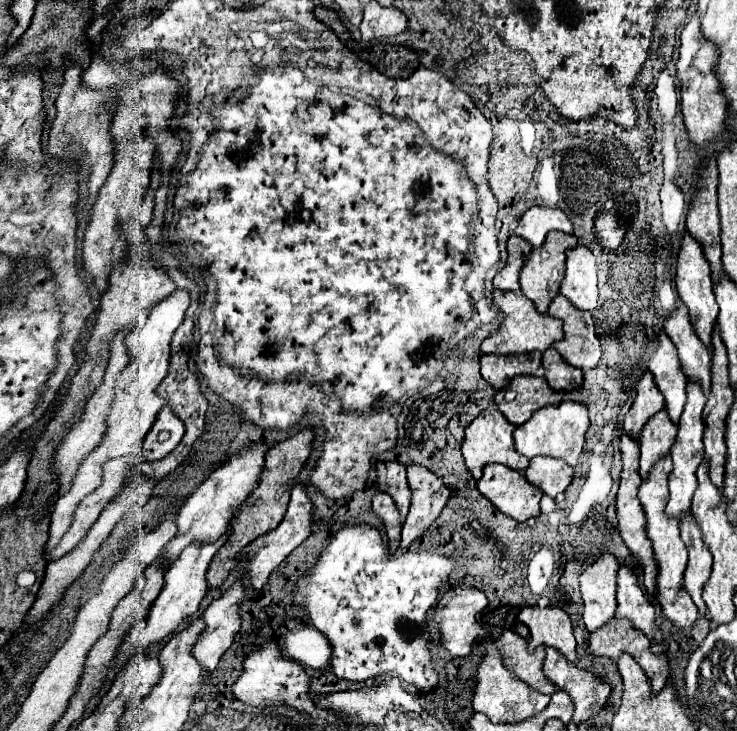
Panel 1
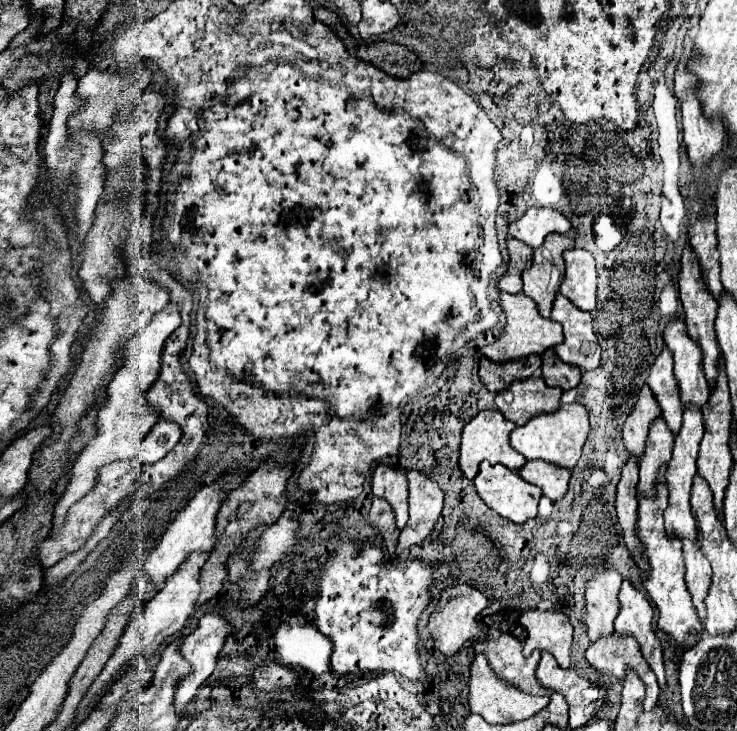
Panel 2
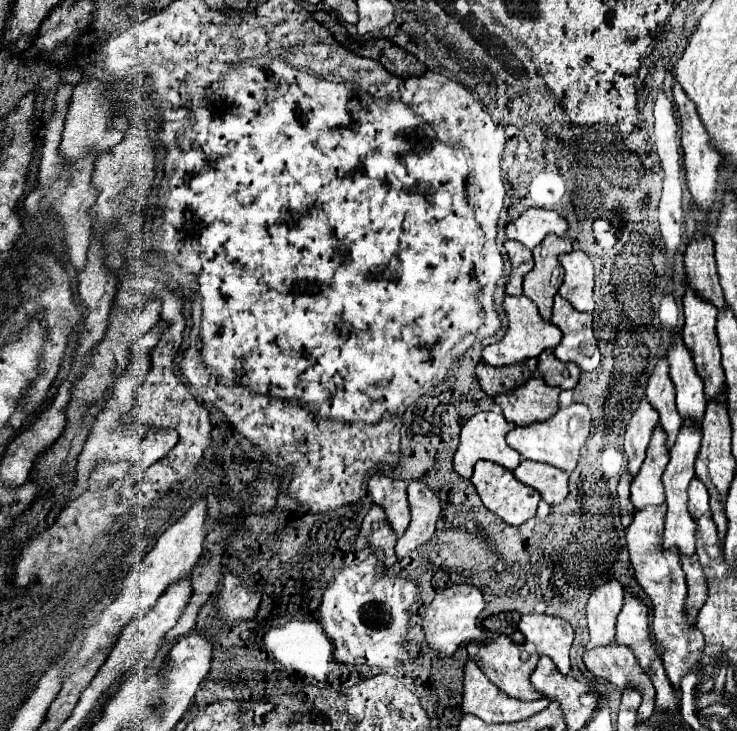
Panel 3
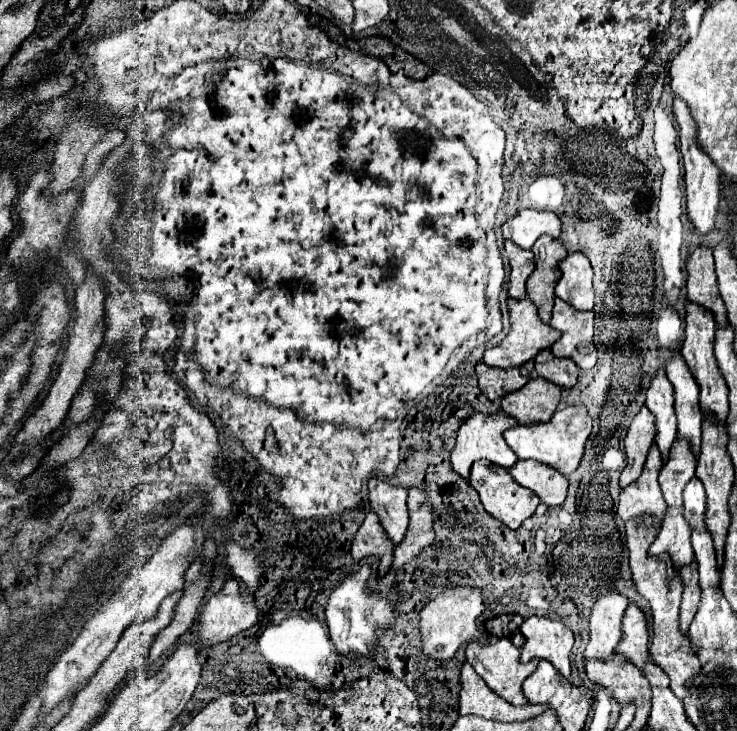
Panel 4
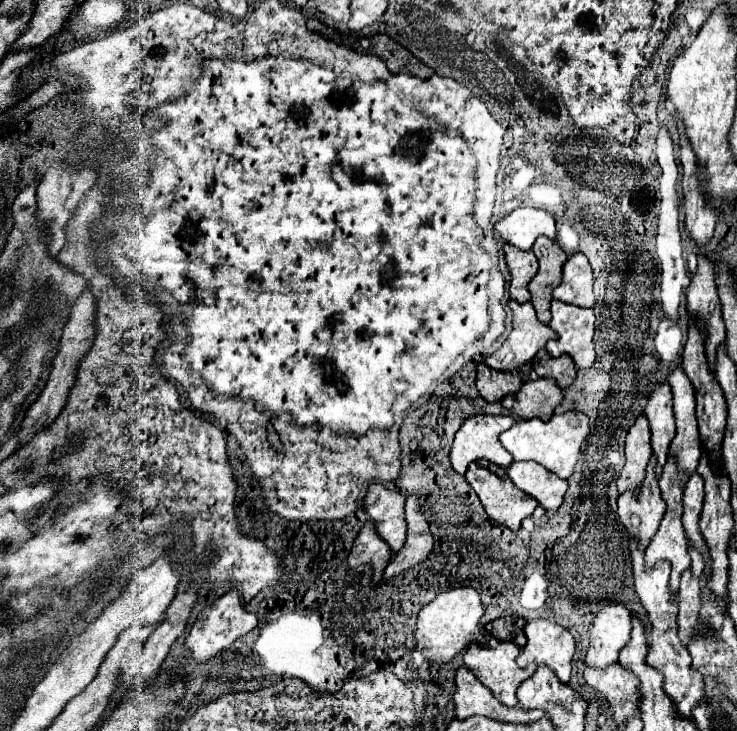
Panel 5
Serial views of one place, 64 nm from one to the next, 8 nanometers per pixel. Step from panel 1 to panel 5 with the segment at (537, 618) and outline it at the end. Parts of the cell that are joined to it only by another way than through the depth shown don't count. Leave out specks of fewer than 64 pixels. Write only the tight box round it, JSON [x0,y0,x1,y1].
[518,620,576,684]

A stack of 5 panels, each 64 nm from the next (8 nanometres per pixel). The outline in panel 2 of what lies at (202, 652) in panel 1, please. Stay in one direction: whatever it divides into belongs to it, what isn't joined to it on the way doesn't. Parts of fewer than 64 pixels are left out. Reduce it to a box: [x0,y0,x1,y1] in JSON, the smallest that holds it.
[174,612,232,712]

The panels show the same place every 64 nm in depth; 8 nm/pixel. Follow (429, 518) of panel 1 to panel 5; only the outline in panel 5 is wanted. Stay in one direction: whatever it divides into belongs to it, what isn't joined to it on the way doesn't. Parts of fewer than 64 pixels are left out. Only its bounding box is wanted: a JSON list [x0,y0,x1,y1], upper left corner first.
[384,496,434,580]

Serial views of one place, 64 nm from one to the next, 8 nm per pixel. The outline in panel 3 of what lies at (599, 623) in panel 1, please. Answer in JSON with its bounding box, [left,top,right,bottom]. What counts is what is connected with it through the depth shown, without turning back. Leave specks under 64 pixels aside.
[586,580,624,650]

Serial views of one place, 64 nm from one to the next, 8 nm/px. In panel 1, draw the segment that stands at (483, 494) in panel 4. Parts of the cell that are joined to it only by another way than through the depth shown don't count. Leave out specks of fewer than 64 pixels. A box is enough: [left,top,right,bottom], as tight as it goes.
[478,464,542,522]

